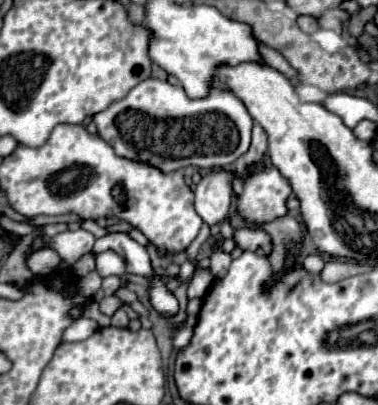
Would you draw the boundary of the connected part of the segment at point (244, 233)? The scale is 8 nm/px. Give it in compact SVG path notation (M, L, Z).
M243 227L235 231L235 243L245 249L245 251L263 251L263 255L271 255L273 251L273 239L269 233L261 231L261 229L251 229L251 227Z

